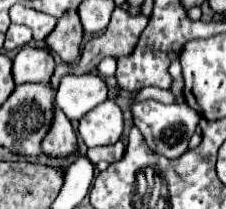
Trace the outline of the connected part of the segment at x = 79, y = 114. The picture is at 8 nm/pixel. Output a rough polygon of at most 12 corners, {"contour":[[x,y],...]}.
{"contour":[[63,76],[55,102],[69,120],[107,100],[101,76]]}

